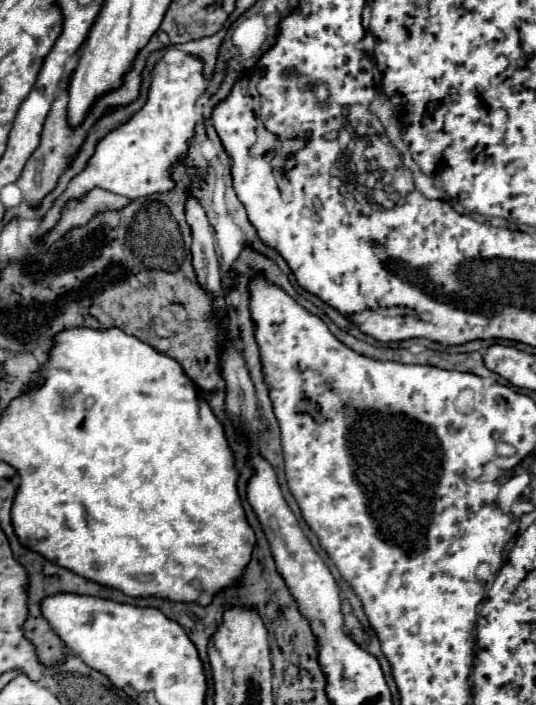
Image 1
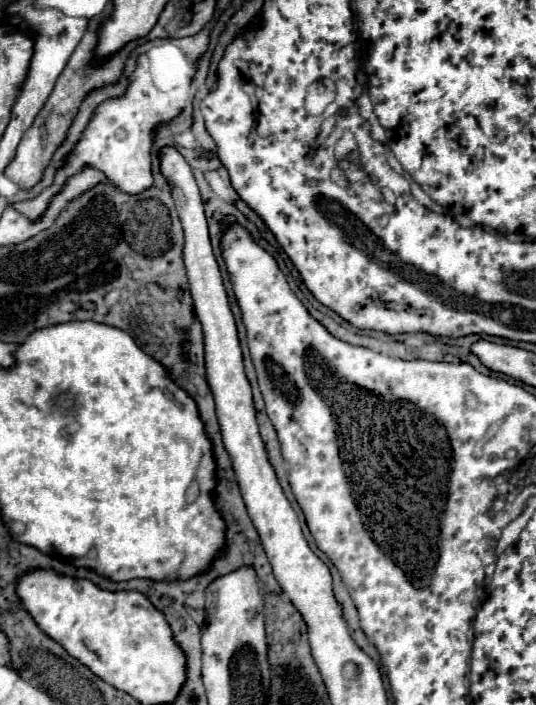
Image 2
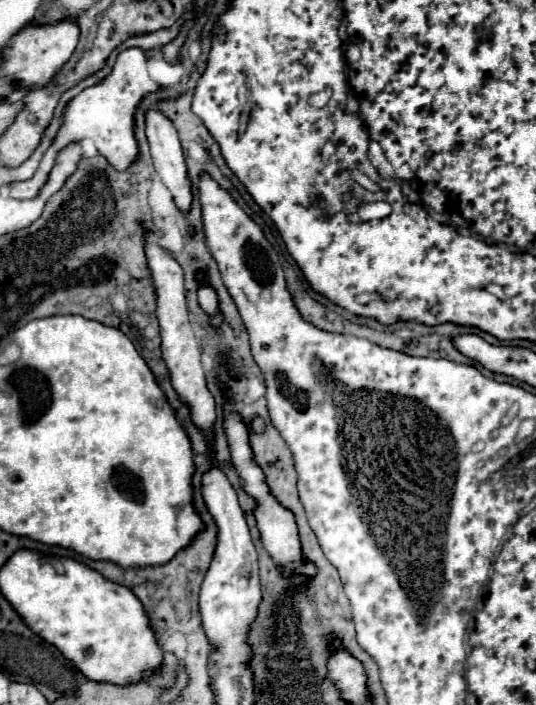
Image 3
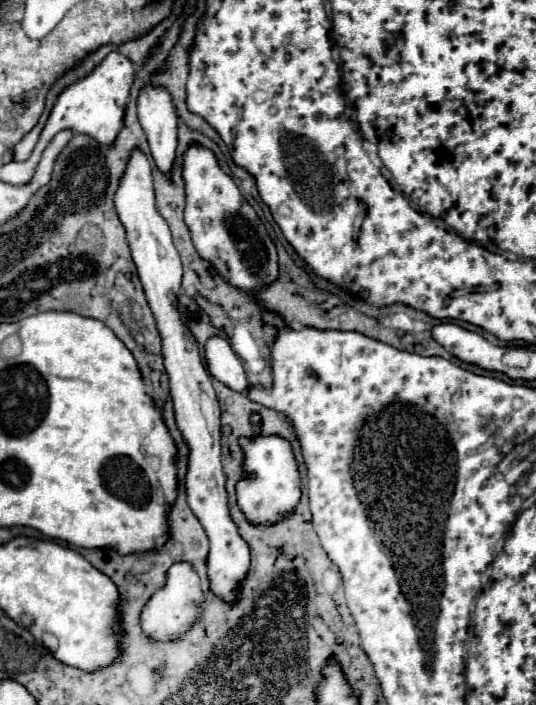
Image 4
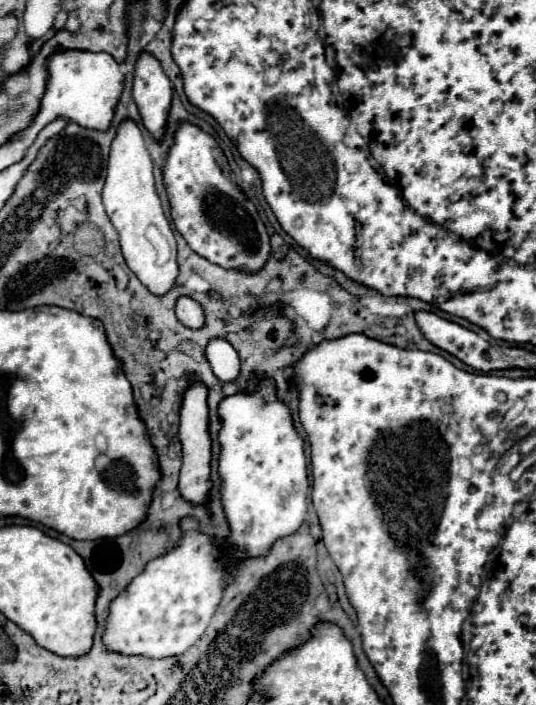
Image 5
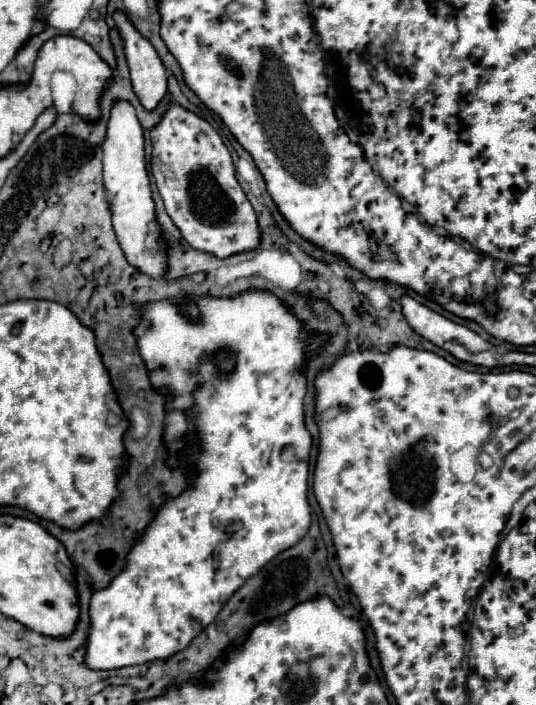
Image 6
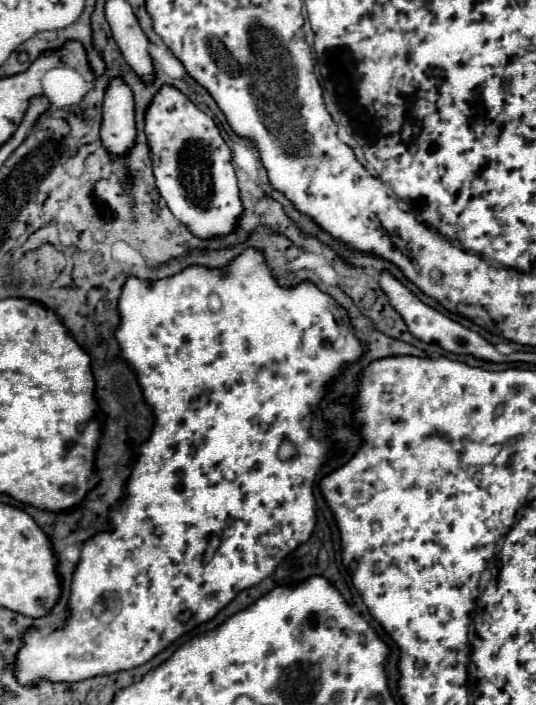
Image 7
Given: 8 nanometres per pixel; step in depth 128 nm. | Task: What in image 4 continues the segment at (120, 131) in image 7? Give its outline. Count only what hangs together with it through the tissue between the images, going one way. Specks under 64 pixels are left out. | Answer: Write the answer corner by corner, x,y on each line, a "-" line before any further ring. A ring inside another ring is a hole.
138,148
132,150
126,162
126,170
120,176
118,190
114,192
114,208
122,226
126,228
126,240
130,246
134,266
138,270
138,278
144,286
148,304
156,316
158,330
162,334
164,366
170,376
170,394
174,402
176,424
190,450
186,484
184,484
186,502
194,512
194,516
204,526
210,540
210,554
208,554
210,584
216,596
220,596
226,602
236,602
236,588
246,578
246,572
250,568
250,548
238,534
238,528
228,512
226,478
220,462
220,406
210,382
210,374
200,360
198,344
194,336
188,332
188,328
184,326
182,316
176,308
180,280
182,280
182,262
172,242
168,222
162,218
162,214
156,208
150,162

